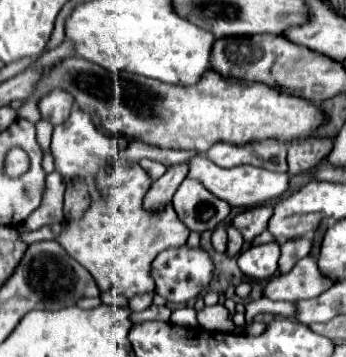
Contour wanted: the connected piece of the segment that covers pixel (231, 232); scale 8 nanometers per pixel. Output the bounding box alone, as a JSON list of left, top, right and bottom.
[226,223,244,255]

